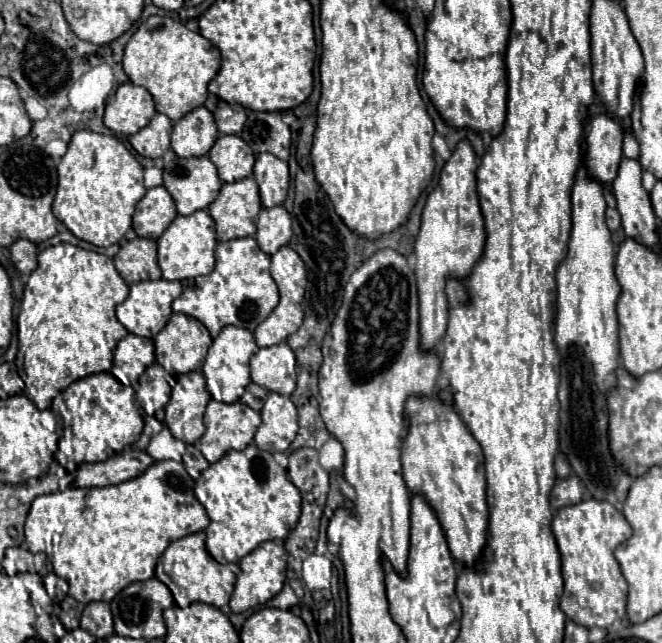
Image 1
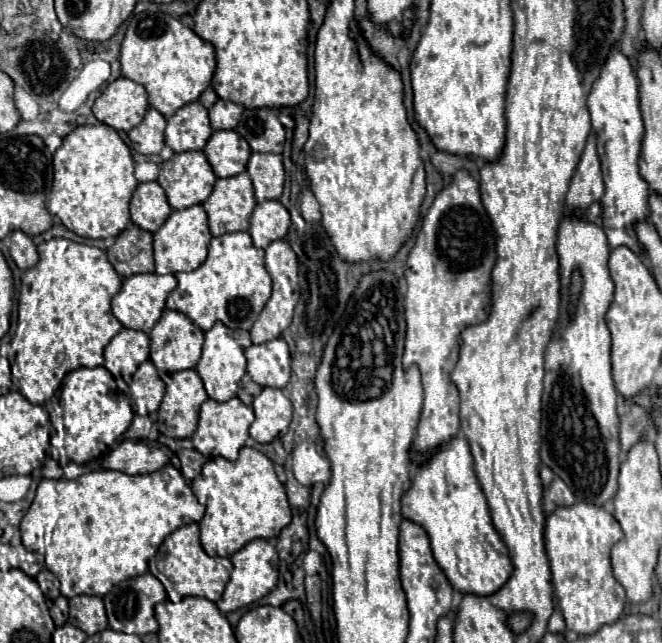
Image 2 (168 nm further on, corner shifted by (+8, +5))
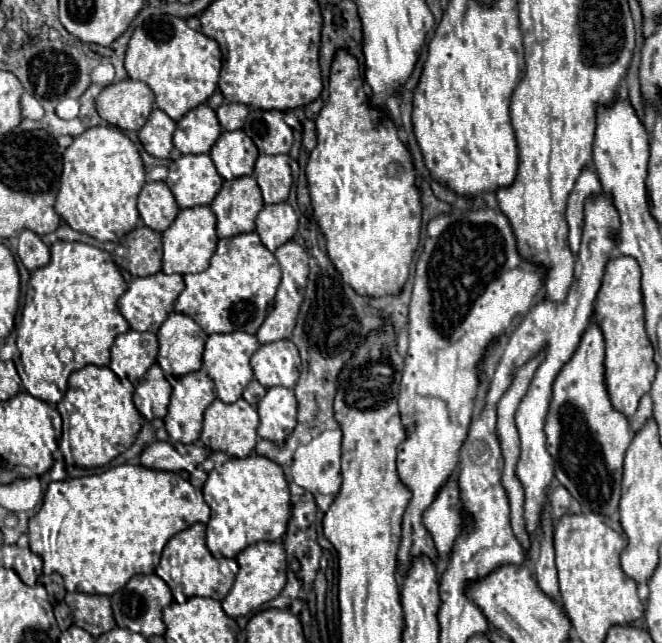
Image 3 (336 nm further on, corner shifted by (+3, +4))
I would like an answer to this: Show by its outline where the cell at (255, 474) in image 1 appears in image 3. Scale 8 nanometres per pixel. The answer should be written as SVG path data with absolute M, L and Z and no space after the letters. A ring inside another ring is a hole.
M253 453L245 459L227 459L221 467L215 467L209 473L203 485L203 495L205 503L211 507L211 521L207 523L207 547L216 558L221 558L221 555L225 558L235 558L239 551L257 541L277 541L285 535L287 521L291 517L289 487L283 469L263 455Z

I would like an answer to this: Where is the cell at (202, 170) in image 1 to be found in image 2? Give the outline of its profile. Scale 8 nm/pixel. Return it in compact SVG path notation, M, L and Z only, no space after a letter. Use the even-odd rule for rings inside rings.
M182 152L160 164L158 184L176 210L202 204L216 182L216 176L204 152Z

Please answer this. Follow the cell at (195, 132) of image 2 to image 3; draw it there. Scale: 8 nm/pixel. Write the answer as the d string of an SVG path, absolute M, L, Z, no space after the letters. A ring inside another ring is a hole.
M197 105L181 121L177 121L173 145L181 153L209 153L219 135L221 125L215 117L215 111L207 105Z

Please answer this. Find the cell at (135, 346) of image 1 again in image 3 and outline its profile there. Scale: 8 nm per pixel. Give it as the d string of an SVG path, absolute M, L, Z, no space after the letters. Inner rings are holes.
M129 329L111 347L109 367L117 377L137 383L157 359L157 337Z

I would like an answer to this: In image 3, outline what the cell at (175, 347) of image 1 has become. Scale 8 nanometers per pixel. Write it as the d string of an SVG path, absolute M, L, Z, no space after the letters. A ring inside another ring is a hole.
M169 313L159 333L157 363L172 386L187 373L201 369L201 355L207 333L187 315Z

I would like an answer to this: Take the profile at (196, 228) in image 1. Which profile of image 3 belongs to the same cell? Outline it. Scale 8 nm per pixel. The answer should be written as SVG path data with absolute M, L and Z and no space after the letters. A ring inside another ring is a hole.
M207 205L181 209L177 219L171 223L171 227L162 233L163 273L201 273L207 269L209 259L217 247L217 233L215 233L215 215Z

